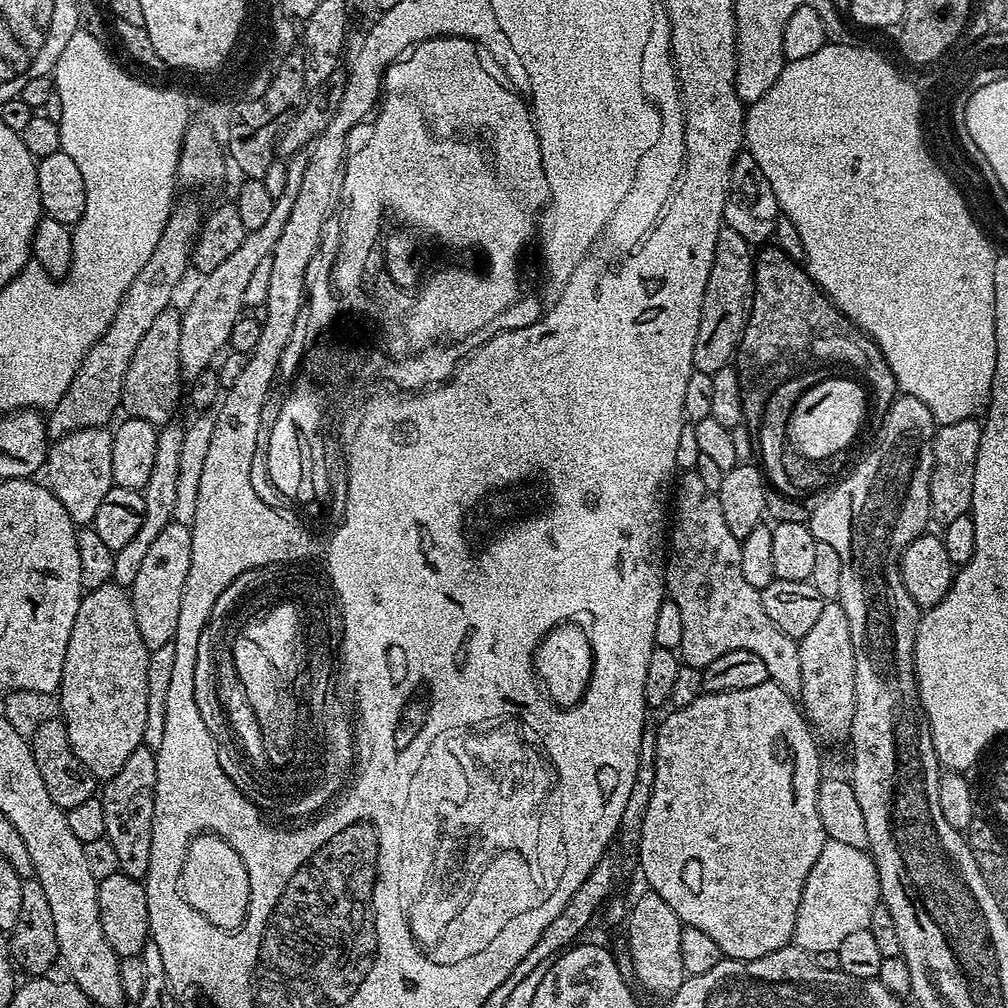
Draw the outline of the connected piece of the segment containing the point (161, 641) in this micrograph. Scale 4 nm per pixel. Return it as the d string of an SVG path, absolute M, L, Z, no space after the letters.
M168 523L150 543L146 558L138 569L138 578L130 587L138 634L142 634L142 642L146 642L150 650L172 642L178 630L178 606L182 606L182 586L186 586L186 574L190 570L191 545L191 527Z

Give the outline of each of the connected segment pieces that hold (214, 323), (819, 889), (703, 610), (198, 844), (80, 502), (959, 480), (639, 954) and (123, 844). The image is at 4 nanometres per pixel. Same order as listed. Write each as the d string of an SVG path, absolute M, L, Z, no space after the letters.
M275 197L274 202L265 225L245 233L242 245L221 265L201 277L202 282L195 290L186 310L183 309L179 332L179 364L181 375L185 379L193 380L198 374L207 371L213 365L212 360L214 359L214 362L217 359L216 354L227 347L234 322L242 315L245 307L244 292L247 283L261 260L271 255L293 210L292 204L285 202L283 197Z
M829 840L818 862L806 878L796 915L795 947L809 954L836 950L842 938L868 927L874 906L881 903L880 879L871 855L866 850Z
M695 470L685 471L675 481L676 512L670 516L670 547L666 552L664 566L664 582L667 595L678 606L682 613L682 642L678 655L687 667L703 670L714 662L714 658L722 658L722 654L730 654L730 650L750 650L750 654L758 654L762 662L766 662L768 678L786 690L793 698L799 697L802 686L802 662L798 662L799 643L793 640L766 615L762 607L760 589L750 586L742 575L742 550L740 541L730 534L730 526L726 526L726 517L722 515L720 497L710 491L702 478L698 478Z
M201 834L192 837L186 854L186 862L180 875L180 896L198 914L202 914L214 926L227 932L245 927L248 916L250 882L242 858L221 836Z
M107 427L83 428L71 432L55 441L48 450L46 465L47 483L52 493L66 506L66 514L77 526L91 525L94 514L98 514L98 506L102 506L102 498L114 486L112 482L112 432Z
M973 418L962 422L940 424L932 443L934 470L930 474L930 506L932 520L943 526L954 522L954 518L969 515L974 494L974 462L980 449L982 424Z
M644 890L636 901L631 901L627 928L628 956L632 959L635 983L640 983L652 996L671 998L686 978L682 966L682 925L678 914L674 914L674 910L670 910L656 892Z
M141 746L130 754L130 758L123 763L122 770L107 780L98 796L102 810L106 813L104 834L108 837L110 846L114 846L114 851L118 853L120 871L138 881L143 881L146 870L150 870L150 842L157 782L156 753L153 749Z

